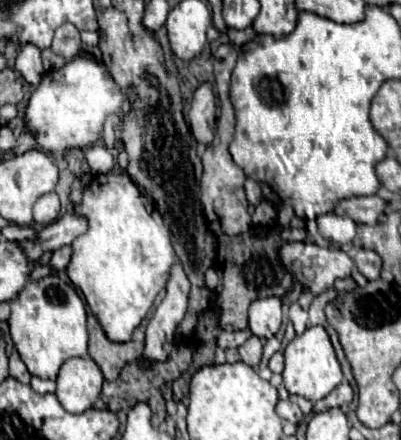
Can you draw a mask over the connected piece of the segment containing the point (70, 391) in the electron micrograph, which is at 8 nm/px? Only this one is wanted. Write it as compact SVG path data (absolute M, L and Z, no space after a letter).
M92 357L68 359L56 377L56 397L70 413L84 413L102 391L102 371Z

